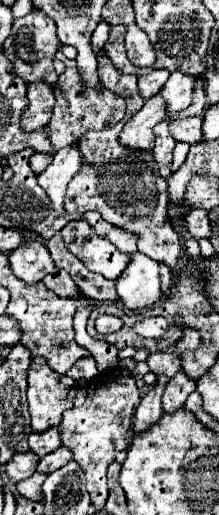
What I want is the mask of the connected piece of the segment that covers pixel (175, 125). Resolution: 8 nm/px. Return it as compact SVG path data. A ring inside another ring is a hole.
M203 116L171 120L171 122L169 122L169 132L171 132L171 136L173 136L177 142L195 144L195 142L201 142L201 140L203 140L201 124L203 124Z

